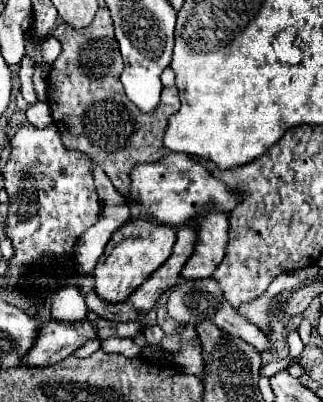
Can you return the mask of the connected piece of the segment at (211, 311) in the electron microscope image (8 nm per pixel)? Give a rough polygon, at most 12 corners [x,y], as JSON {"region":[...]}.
{"region":[[215,278],[185,280],[167,312],[183,324],[211,320],[221,330],[269,350],[265,334],[239,316]]}

